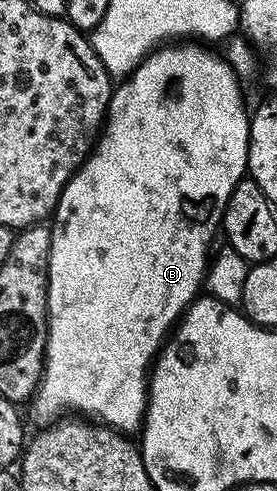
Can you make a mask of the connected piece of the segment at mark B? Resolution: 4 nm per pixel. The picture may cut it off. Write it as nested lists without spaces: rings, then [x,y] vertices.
[[[163,44],[153,50],[129,78],[121,79],[113,87],[98,141],[94,143],[94,149],[82,167],[68,180],[52,215],[52,248],[46,273],[46,365],[42,381],[38,383],[28,406],[31,416],[42,422],[38,424],[49,424],[67,412],[73,412],[119,432],[137,431],[141,427],[142,419],[146,417],[148,375],[154,360],[163,342],[177,326],[179,318],[199,297],[206,281],[208,259],[212,254],[210,241],[214,233],[219,233],[222,213],[228,204],[228,196],[232,196],[232,188],[236,188],[238,181],[248,174],[246,161],[250,143],[250,114],[242,99],[241,84],[239,76],[221,53],[213,54],[210,48],[202,44]]]

